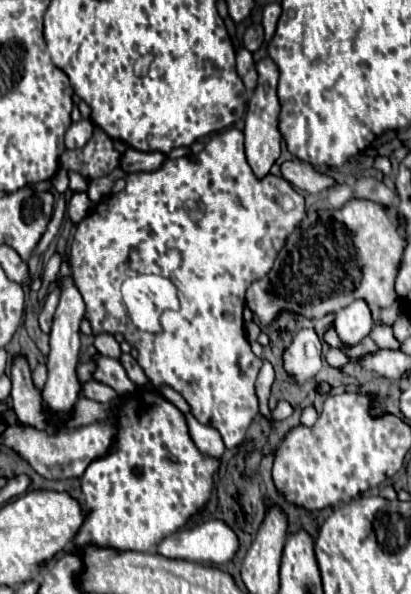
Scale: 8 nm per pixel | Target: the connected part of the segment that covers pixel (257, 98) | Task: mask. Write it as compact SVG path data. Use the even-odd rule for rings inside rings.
M263 58L255 62L255 70L259 74L257 86L249 98L247 104L247 116L245 116L245 152L247 152L247 162L251 164L253 172L263 178L269 174L271 164L279 158L281 154L281 134L277 130L277 114L279 114L279 100L277 100L277 66L273 64L271 58Z

